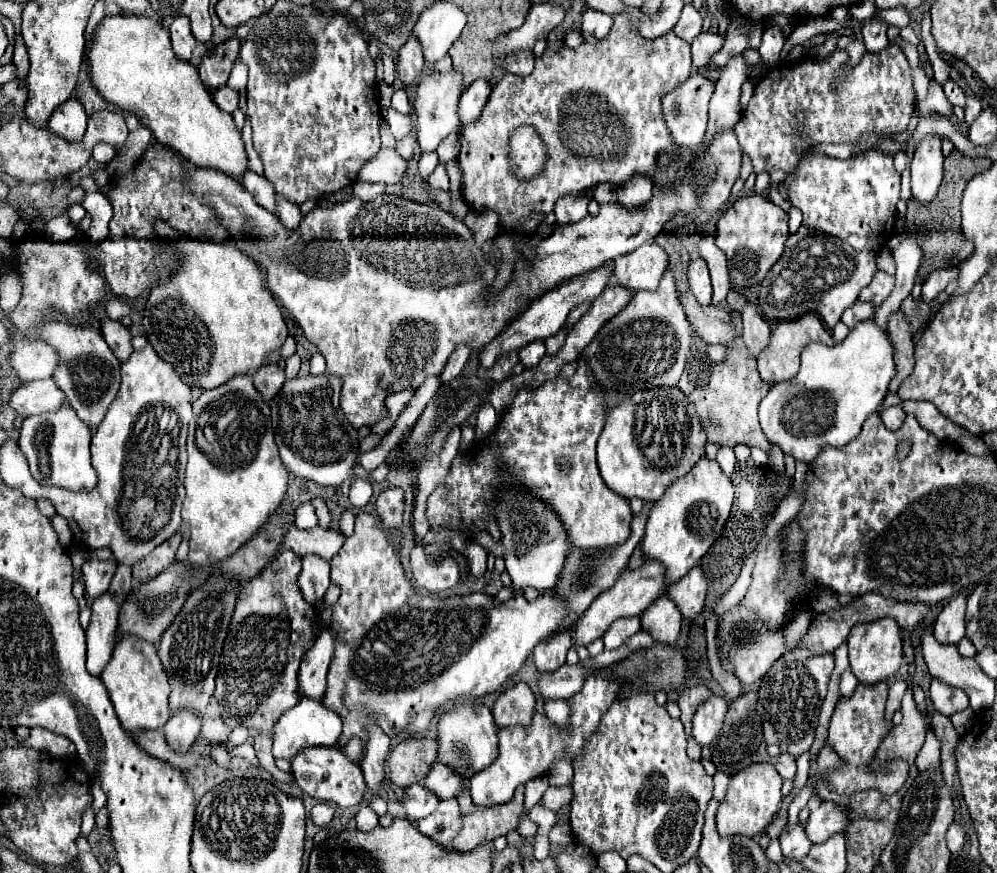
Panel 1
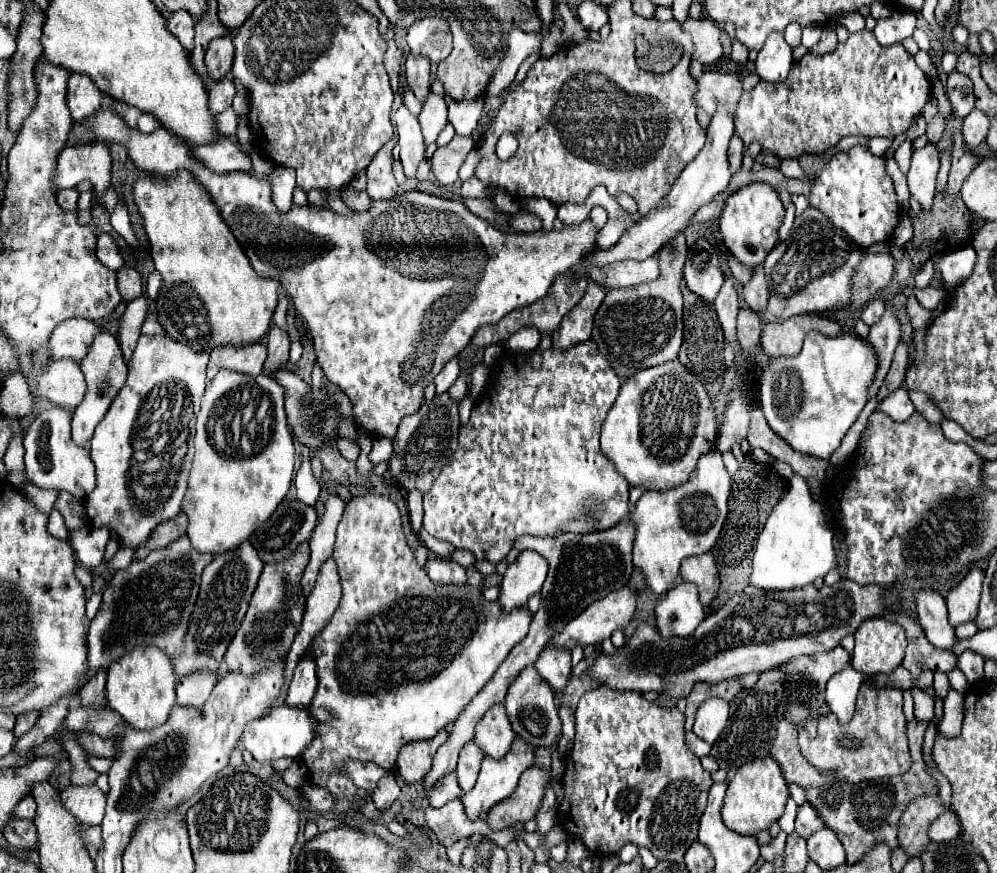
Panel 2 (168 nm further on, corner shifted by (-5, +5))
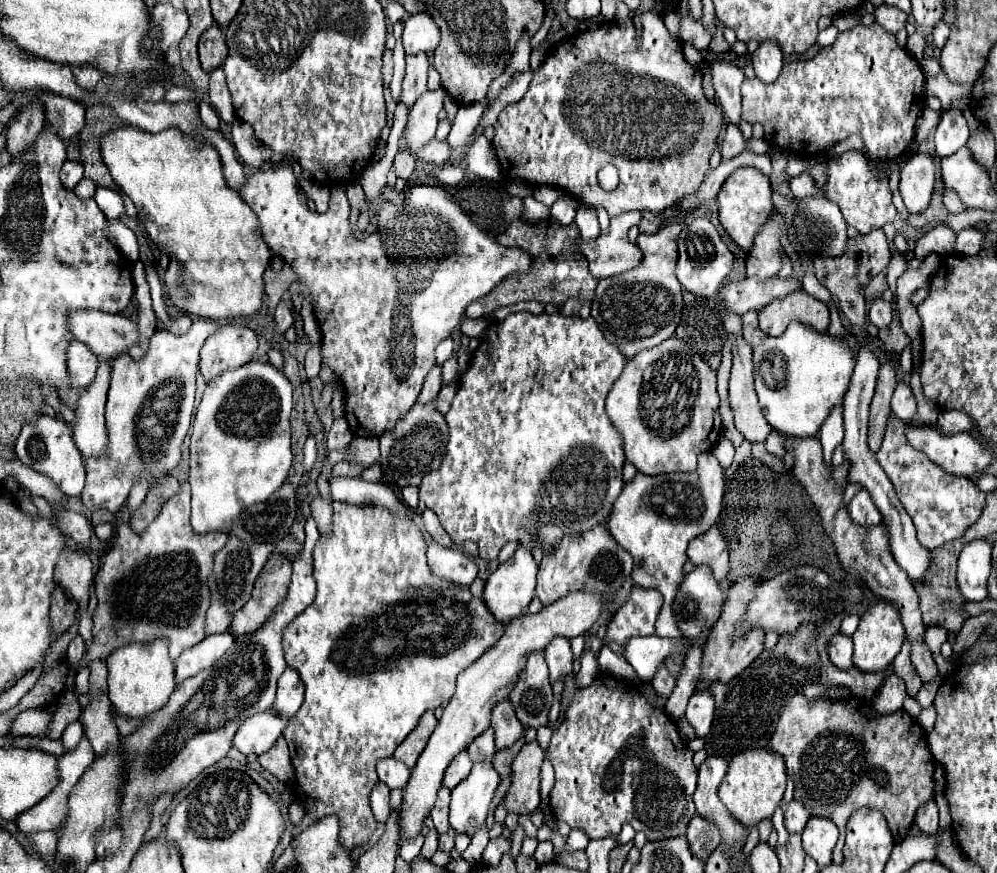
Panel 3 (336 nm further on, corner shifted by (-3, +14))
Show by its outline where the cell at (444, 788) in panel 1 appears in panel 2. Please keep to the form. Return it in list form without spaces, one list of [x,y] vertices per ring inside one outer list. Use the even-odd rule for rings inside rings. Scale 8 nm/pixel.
[[[473,741],[463,747],[463,751],[459,755],[459,761],[457,761],[457,769],[455,769],[459,787],[463,789],[463,793],[469,793],[473,789],[473,785],[477,781],[477,773],[481,769],[483,757],[485,755],[479,751],[479,747]]]

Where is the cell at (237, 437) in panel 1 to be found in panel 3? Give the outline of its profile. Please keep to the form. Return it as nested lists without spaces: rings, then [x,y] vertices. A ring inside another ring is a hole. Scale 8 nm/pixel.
[[[249,362],[237,370],[229,370],[207,384],[207,390],[201,398],[193,420],[191,434],[191,526],[197,534],[205,534],[211,530],[229,532],[229,522],[255,502],[265,502],[273,492],[277,492],[291,468],[293,468],[293,452],[291,452],[291,396],[293,388],[287,376],[271,366],[269,362]]]

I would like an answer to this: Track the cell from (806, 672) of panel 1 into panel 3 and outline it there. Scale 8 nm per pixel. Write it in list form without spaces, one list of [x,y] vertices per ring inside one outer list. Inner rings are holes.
[[[835,634],[831,640],[829,640],[829,658],[831,662],[841,668],[841,670],[849,670],[853,668],[853,662],[851,662],[851,654],[853,654],[853,642],[851,642],[851,636],[845,636],[845,634]]]

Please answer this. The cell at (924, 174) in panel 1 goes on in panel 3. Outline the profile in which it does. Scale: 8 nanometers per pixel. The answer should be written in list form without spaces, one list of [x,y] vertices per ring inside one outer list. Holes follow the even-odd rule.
[[[925,154],[911,156],[901,170],[899,192],[909,214],[921,214],[929,206],[935,184],[935,164]]]

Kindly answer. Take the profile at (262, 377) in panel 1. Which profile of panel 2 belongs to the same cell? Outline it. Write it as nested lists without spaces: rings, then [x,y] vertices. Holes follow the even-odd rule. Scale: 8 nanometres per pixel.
[[[277,325],[269,331],[269,357],[267,357],[267,363],[263,367],[263,371],[267,375],[273,375],[277,373],[279,369],[283,369],[289,361],[289,335],[283,333]]]

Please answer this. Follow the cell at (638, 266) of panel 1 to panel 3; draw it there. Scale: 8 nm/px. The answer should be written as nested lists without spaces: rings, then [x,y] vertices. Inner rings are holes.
[[[639,211],[625,212],[611,218],[609,234],[599,236],[597,240],[579,240],[579,246],[589,260],[589,272],[595,278],[609,278],[613,274],[621,274],[641,262],[641,252],[635,244],[627,240],[627,230],[632,225],[637,225],[640,220]]]

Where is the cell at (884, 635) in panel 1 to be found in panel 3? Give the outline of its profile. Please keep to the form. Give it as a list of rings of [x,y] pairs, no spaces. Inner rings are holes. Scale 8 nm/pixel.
[[[879,602],[879,604],[871,606],[861,616],[859,626],[857,626],[857,630],[851,638],[853,638],[853,644],[855,644],[853,664],[861,672],[881,672],[881,670],[885,670],[893,662],[893,658],[899,654],[901,644],[905,640],[905,628],[901,624],[899,610],[889,602]]]

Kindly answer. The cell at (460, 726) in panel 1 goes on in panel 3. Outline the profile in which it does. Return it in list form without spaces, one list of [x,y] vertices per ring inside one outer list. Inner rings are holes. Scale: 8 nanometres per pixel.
[[[501,700],[497,702],[497,706],[493,708],[493,716],[491,716],[491,726],[495,730],[495,744],[497,750],[503,748],[511,748],[523,734],[525,726],[517,720],[515,710],[511,706],[509,700]]]

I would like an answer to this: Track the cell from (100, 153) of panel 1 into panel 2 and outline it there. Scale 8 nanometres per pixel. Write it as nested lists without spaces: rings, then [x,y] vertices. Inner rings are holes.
[[[89,143],[81,147],[63,149],[57,157],[53,177],[57,193],[89,179],[95,185],[95,193],[99,197],[109,187],[111,151],[105,143]]]

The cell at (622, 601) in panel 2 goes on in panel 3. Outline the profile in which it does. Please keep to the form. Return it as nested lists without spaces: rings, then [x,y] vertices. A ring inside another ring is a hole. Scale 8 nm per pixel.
[[[577,592],[567,594],[565,598],[559,598],[557,602],[543,606],[537,614],[525,614],[505,626],[503,636],[479,658],[475,660],[469,670],[463,670],[457,678],[457,692],[449,700],[449,704],[443,710],[443,716],[437,722],[435,732],[429,738],[429,744],[421,752],[417,764],[411,770],[411,776],[403,788],[403,804],[399,810],[399,840],[409,840],[419,836],[423,828],[423,820],[433,808],[433,802],[437,798],[437,790],[441,788],[443,774],[449,766],[449,762],[465,750],[489,724],[491,724],[491,710],[499,700],[505,700],[509,692],[513,690],[519,674],[525,668],[527,656],[533,650],[545,650],[547,644],[555,636],[575,638],[585,634],[595,620],[601,614],[603,600],[597,594],[589,592]]]

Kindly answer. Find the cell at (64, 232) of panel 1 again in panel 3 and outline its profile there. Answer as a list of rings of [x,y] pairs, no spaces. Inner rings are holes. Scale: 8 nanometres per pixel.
[[[65,160],[63,168],[61,168],[61,182],[65,188],[73,190],[75,184],[83,178],[83,166],[75,160]]]

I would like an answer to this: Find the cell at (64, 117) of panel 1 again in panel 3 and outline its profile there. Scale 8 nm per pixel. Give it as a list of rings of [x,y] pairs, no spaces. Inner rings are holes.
[[[83,64],[83,66],[73,66],[71,70],[73,70],[73,74],[75,74],[77,84],[79,84],[81,88],[87,88],[87,90],[93,90],[95,84],[105,76],[103,70],[99,70],[97,66],[87,66],[87,64]]]

